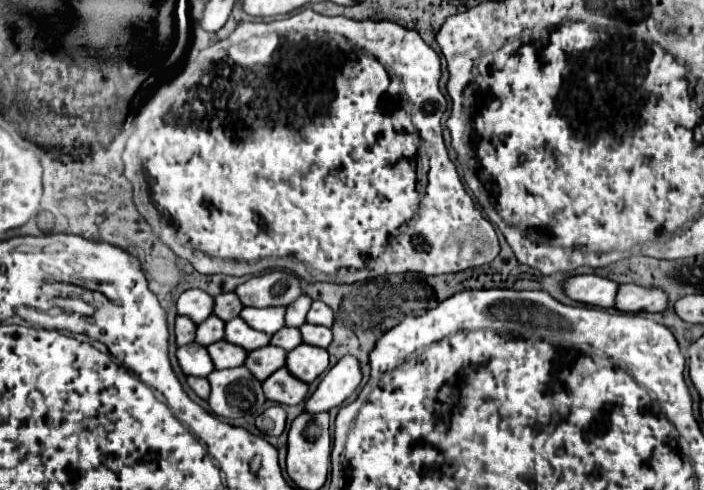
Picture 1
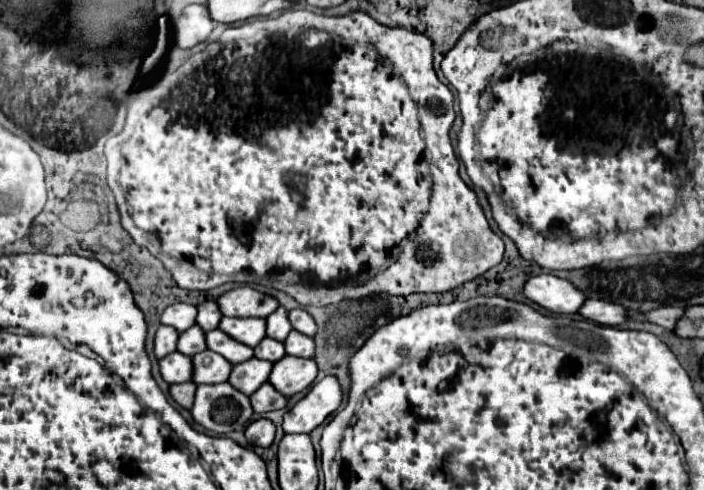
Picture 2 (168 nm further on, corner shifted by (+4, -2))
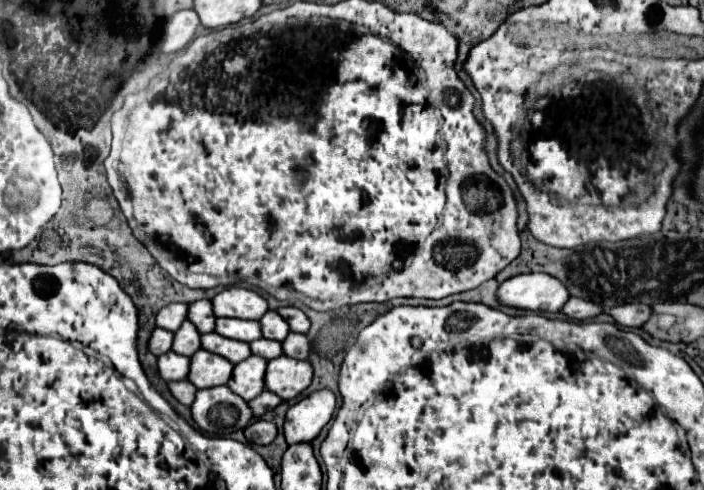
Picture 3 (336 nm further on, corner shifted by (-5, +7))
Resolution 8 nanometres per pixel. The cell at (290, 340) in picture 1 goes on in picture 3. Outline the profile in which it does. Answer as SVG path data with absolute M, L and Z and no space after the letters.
M255 340L249 344L251 352L265 358L265 360L273 360L277 356L281 356L281 342L275 342L275 340Z

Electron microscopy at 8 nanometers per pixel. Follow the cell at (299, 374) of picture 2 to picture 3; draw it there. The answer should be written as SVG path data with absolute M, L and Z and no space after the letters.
M279 356L267 362L265 388L275 392L281 400L297 398L313 378L313 366L307 360L293 360Z

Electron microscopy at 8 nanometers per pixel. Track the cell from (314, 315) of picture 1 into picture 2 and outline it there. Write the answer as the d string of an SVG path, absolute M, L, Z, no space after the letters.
M292 309L290 311L290 321L292 327L304 335L314 337L316 335L316 321L312 319L310 313L306 313L306 309Z

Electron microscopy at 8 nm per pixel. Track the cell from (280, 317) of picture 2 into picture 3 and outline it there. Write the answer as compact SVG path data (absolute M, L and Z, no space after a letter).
M269 310L269 312L259 320L259 324L261 324L263 338L267 338L267 340L277 340L277 342L281 342L281 340L285 340L285 336L289 334L287 322L285 322L275 310Z

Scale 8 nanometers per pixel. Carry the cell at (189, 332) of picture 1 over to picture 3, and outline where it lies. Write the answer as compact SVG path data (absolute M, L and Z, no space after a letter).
M155 328L151 334L151 340L149 340L149 352L155 356L161 356L171 350L171 344L173 344L173 332Z

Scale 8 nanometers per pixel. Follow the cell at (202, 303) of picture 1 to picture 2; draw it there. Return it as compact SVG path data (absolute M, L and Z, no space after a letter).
M188 303L170 305L170 307L162 313L160 321L162 321L164 325L176 327L176 329L182 333L184 329L190 329L190 327L196 323L196 307L194 307L194 305L188 305Z

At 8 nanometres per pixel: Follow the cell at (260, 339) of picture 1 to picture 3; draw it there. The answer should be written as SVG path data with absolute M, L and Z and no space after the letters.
M209 332L209 334L201 336L201 348L205 348L207 352L213 352L217 356L223 356L231 364L239 364L241 360L245 360L245 358L251 356L249 344L217 336L215 332Z

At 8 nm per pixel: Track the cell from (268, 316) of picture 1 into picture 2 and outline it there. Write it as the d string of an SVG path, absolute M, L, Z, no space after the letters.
M222 317L218 327L236 341L242 341L250 347L256 347L266 337L266 319L262 317Z

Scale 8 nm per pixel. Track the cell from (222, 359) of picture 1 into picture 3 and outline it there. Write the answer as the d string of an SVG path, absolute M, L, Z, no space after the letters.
M197 350L191 356L191 368L189 368L189 382L195 384L199 390L201 388L213 388L227 384L231 378L233 364L229 360L223 360L217 354L211 354L207 350Z

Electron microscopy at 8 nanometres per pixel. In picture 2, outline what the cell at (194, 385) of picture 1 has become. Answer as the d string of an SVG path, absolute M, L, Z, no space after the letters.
M192 381L188 383L178 383L170 387L172 397L176 399L176 403L180 403L184 409L190 409L194 405L194 393L196 393L196 385L192 385Z

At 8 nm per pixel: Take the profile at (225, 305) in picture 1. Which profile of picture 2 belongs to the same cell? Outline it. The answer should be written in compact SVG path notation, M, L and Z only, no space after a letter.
M204 301L198 305L198 317L196 317L196 323L204 329L204 331L212 331L218 327L222 319L222 313L220 313L220 307L216 305L216 301Z

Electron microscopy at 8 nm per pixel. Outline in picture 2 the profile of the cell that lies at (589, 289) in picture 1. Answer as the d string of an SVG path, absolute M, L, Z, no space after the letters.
M542 273L528 279L526 297L554 313L578 313L588 299L570 281L550 273Z

